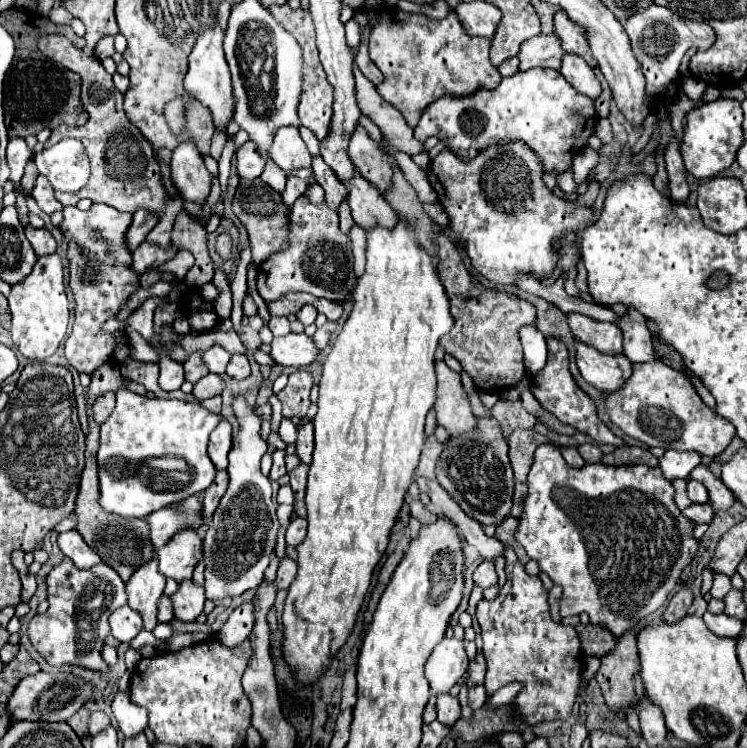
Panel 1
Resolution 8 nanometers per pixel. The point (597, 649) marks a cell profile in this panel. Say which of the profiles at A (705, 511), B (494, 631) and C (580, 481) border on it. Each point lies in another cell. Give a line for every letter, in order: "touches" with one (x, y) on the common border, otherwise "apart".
A: apart
B: touches (580, 641)
C: touches (604, 628)

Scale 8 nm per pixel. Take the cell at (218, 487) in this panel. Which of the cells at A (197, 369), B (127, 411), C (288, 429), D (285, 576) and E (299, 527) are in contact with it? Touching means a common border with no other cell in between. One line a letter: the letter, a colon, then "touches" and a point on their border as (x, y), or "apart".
A: apart
B: touches (211, 482)
C: apart
D: apart
E: apart

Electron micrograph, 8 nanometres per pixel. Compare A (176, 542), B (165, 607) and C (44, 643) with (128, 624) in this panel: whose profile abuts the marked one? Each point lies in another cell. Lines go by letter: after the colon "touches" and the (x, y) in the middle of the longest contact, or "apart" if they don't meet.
A: apart
B: apart
C: touches (111, 614)

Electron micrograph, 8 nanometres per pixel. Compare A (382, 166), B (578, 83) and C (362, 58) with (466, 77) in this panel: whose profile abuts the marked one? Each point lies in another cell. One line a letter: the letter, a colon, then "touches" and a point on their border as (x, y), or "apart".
A: apart
B: apart
C: touches (375, 64)

